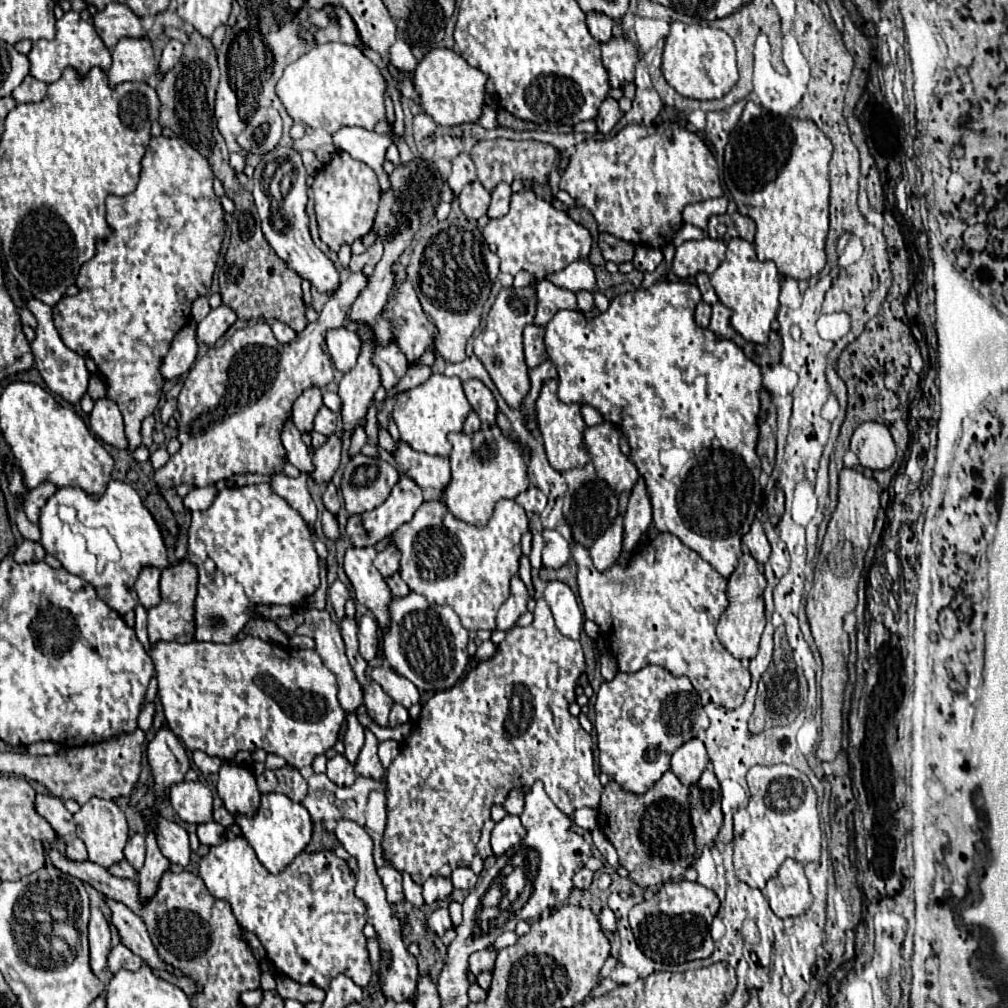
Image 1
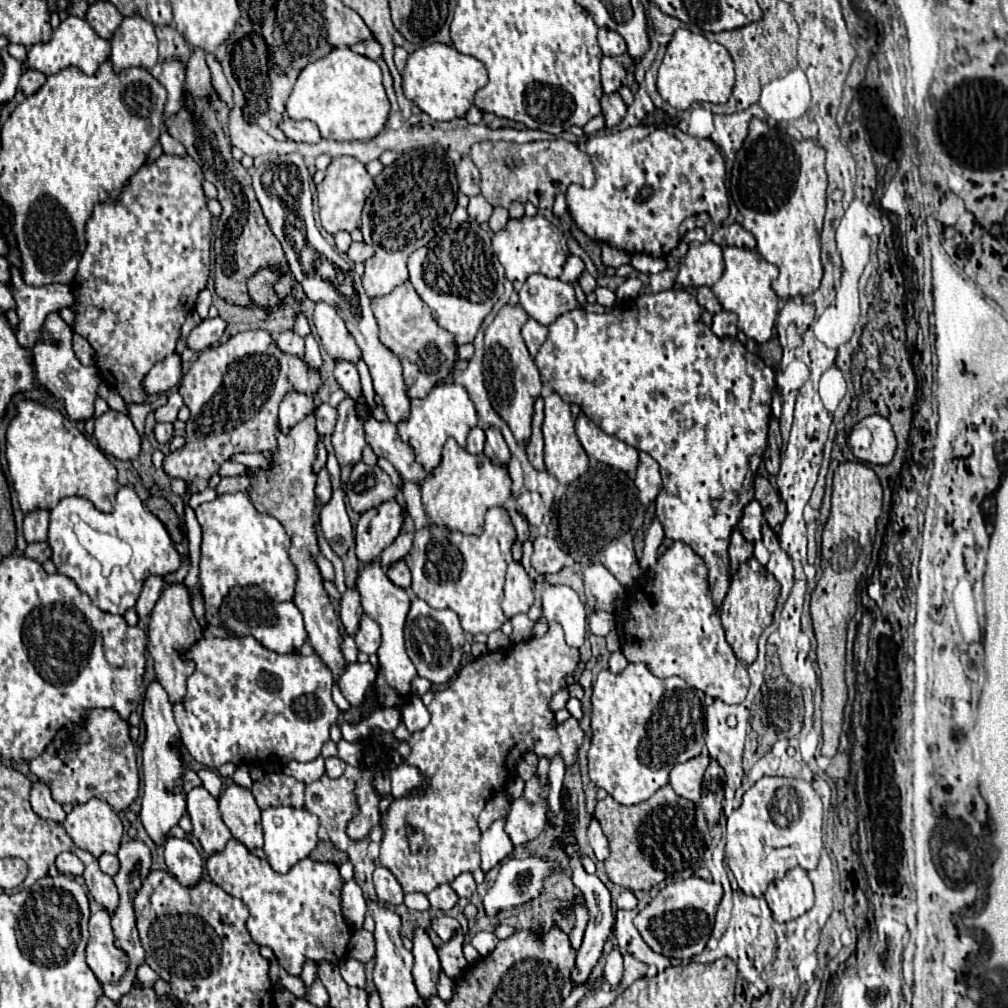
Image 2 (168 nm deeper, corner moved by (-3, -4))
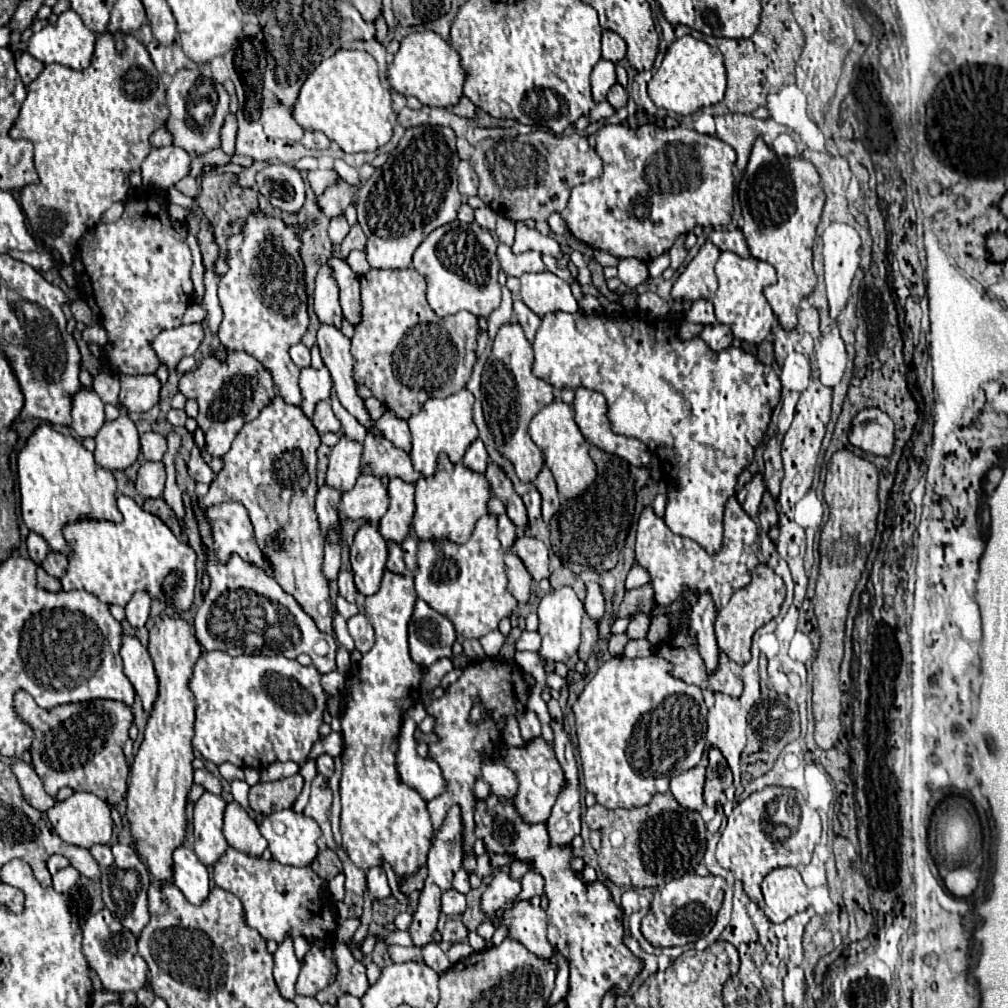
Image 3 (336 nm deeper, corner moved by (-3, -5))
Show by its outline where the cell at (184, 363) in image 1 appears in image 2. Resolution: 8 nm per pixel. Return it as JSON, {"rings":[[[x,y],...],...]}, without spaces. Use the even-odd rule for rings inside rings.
{"rings":[[[170,354],[164,360],[160,360],[142,380],[142,388],[146,390],[146,396],[162,394],[162,392],[168,392],[170,388],[174,388],[182,378],[180,364],[182,364],[182,360],[178,354]]]}

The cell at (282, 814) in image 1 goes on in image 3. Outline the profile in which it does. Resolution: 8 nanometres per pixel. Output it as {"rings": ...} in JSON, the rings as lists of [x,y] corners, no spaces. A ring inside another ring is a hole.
{"rings":[[[292,809],[276,811],[264,817],[260,833],[268,841],[268,849],[282,865],[304,867],[310,865],[318,853],[318,837],[322,835],[318,823]]]}

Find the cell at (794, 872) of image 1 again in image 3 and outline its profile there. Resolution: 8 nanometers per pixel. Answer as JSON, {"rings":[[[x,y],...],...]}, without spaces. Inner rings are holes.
{"rings":[[[778,867],[762,881],[766,917],[772,923],[784,923],[788,917],[808,907],[808,887],[796,867]]]}

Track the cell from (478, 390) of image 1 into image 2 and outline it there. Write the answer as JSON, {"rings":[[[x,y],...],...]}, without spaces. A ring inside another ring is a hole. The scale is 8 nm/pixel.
{"rings":[[[496,428],[486,430],[486,446],[484,446],[484,454],[486,454],[494,464],[508,466],[508,462],[510,462],[508,446],[506,446],[502,434],[500,434]]]}

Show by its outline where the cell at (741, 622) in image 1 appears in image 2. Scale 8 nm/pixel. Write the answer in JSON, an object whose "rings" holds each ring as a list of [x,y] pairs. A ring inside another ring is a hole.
{"rings":[[[756,558],[746,560],[740,570],[734,574],[734,580],[730,582],[730,590],[722,602],[720,610],[720,622],[726,632],[726,640],[732,646],[738,660],[752,664],[758,654],[758,638],[766,626],[772,622],[772,614],[776,610],[776,600],[780,594],[780,584],[776,578],[758,564]]]}

